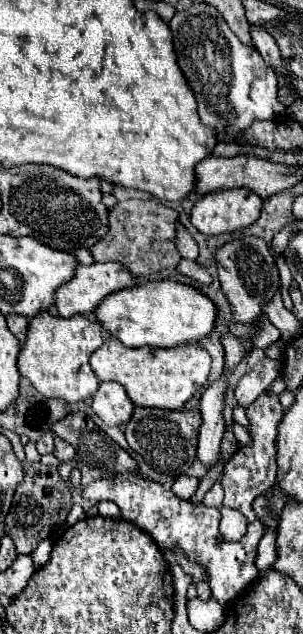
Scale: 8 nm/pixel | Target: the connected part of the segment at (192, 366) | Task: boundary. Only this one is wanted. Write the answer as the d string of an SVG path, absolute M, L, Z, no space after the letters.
M107 338L91 356L91 368L103 382L119 382L135 406L181 410L185 402L205 386L211 356L199 344L185 344L179 348L125 348L117 338Z

